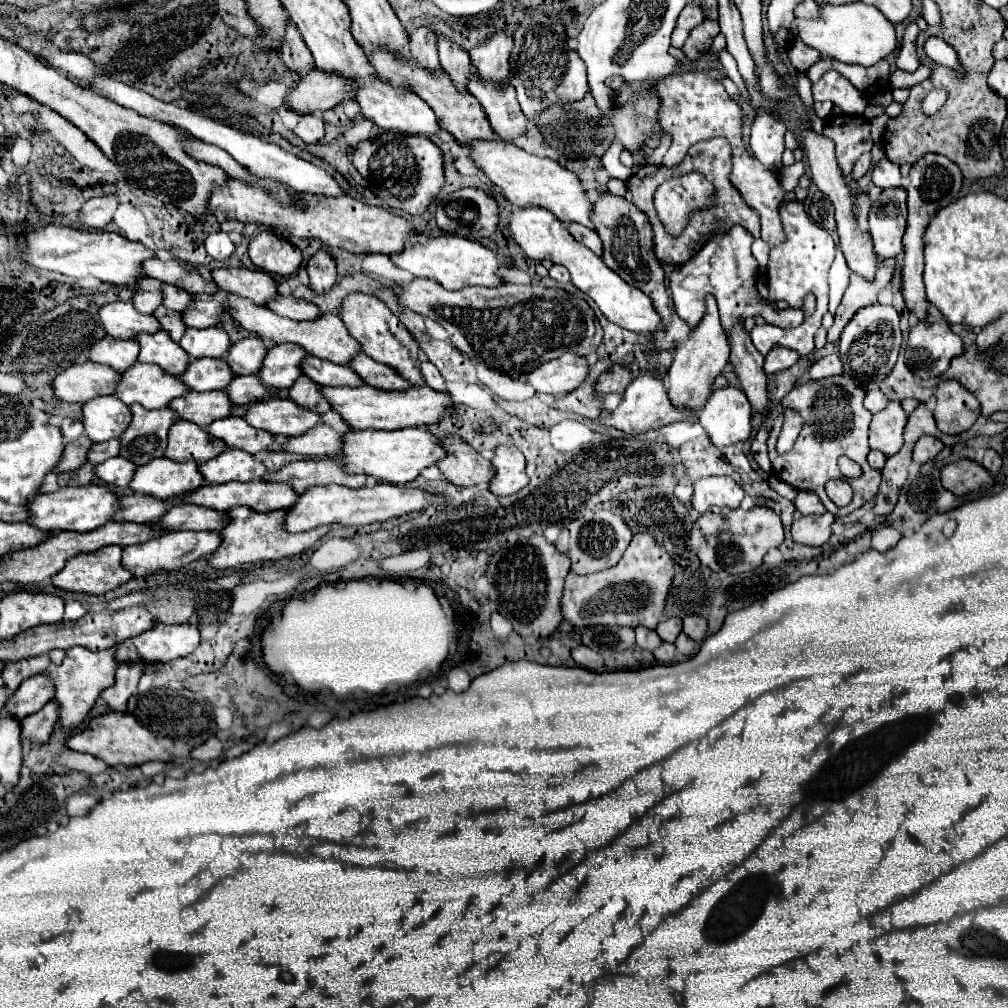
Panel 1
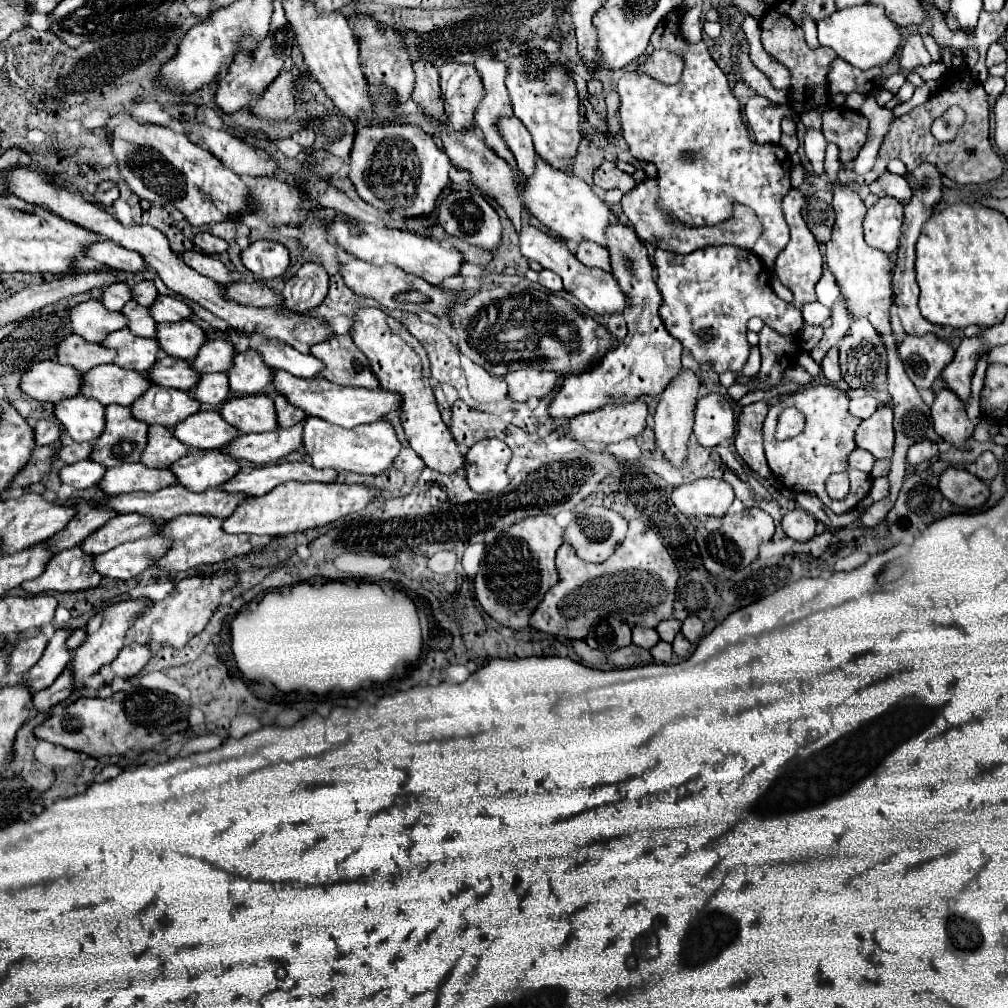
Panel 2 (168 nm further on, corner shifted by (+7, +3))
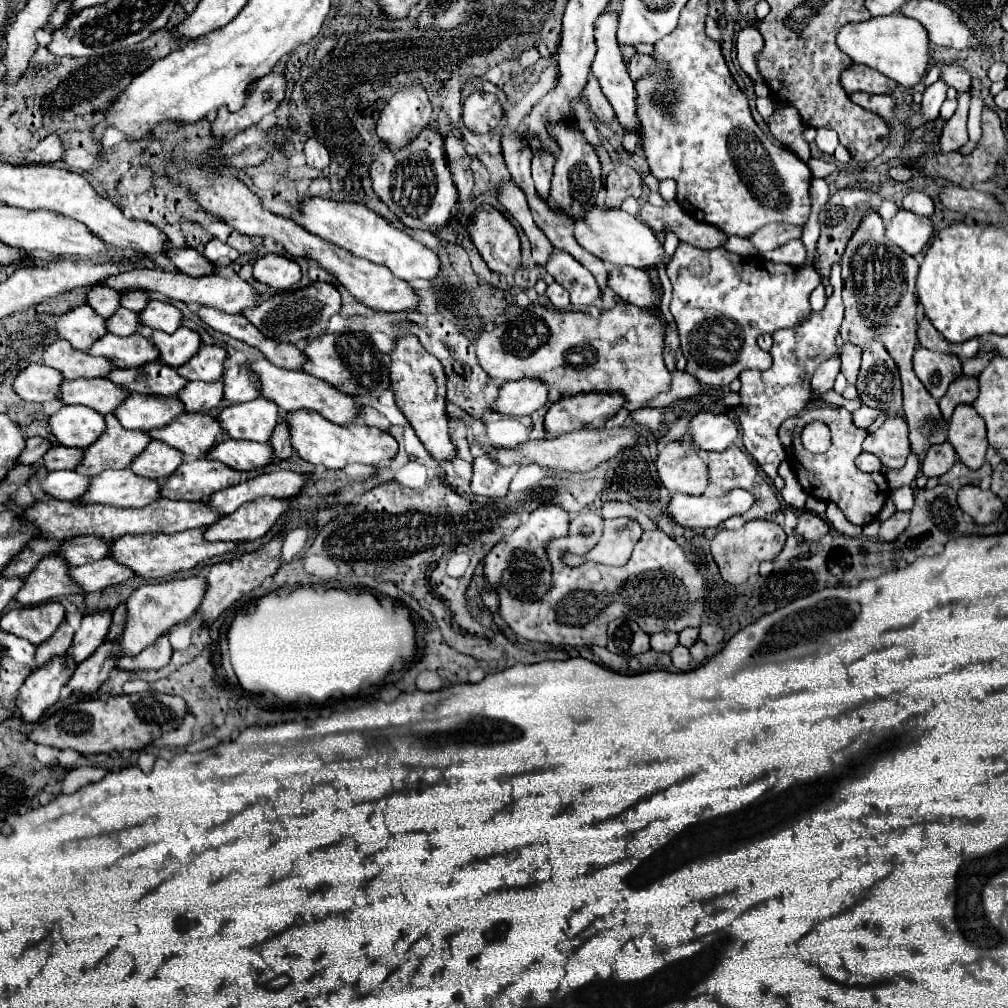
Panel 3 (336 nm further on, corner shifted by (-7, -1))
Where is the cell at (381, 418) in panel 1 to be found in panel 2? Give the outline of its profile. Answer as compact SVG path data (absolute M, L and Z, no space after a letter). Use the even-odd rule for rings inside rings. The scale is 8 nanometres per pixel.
M275 372L273 384L277 388L277 392L285 394L287 400L299 408L303 408L309 416L317 416L323 418L331 424L343 426L343 428L355 428L361 424L371 424L377 420L383 420L389 412L401 410L401 396L397 396L395 392L377 388L377 390L367 390L367 388L349 388L349 386L337 386L329 380L325 380L323 376L315 376L315 378L297 378L289 372Z

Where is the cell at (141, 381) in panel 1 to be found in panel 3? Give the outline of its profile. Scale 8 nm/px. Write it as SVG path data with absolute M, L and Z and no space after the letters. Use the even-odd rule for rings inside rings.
M105 378L63 380L59 386L59 400L63 404L89 406L103 416L109 414L111 408L115 408L115 404L119 404L119 400L123 400L127 394L129 392L125 388L117 388Z

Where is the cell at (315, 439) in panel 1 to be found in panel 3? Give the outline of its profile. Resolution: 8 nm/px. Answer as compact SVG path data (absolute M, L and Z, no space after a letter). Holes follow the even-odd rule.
M223 440L213 450L207 452L207 460L217 460L233 470L261 470L271 462L271 450L267 444L241 442L241 440Z

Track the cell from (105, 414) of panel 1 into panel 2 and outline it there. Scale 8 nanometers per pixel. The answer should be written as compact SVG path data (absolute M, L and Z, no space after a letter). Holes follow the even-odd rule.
M75 396L55 406L57 420L75 442L95 442L105 430L105 406L93 398Z

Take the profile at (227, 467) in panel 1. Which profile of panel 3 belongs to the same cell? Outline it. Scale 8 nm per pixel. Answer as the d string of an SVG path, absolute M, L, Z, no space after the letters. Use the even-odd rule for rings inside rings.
M207 458L183 462L159 488L159 498L199 502L223 488L239 484L241 472Z

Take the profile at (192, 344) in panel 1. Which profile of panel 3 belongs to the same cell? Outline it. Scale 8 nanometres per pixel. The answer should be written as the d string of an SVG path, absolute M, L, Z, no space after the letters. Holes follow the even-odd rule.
M183 326L177 328L173 334L153 330L149 340L159 350L159 362L173 366L173 368L187 362L201 346L199 334L189 328L183 328Z

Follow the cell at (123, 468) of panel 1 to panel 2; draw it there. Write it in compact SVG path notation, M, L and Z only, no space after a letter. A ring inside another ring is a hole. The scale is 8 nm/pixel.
M85 460L81 464L71 464L71 466L63 466L61 468L61 482L63 484L71 484L77 490L85 490L91 486L97 486L99 480L105 476L107 468L99 462L93 460Z

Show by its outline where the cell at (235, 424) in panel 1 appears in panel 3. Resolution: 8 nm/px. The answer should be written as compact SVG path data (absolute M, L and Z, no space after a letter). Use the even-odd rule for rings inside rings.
M179 414L167 426L155 428L147 434L151 440L161 440L193 458L203 458L215 444L227 438L219 428L219 422L209 414Z

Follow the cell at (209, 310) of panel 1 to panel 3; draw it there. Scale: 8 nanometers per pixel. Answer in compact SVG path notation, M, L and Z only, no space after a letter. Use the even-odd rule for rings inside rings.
M149 300L147 306L139 312L139 324L153 328L153 330L163 330L167 334L175 332L175 328L181 326L183 314L175 306L159 300Z

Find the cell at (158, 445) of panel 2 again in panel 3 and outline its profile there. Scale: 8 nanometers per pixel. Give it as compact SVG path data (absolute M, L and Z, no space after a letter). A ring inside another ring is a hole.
M153 440L147 444L147 448L131 462L131 472L143 478L161 478L165 480L175 472L175 468L183 462L183 454L175 452L173 448L167 448L165 444L159 444L159 440Z

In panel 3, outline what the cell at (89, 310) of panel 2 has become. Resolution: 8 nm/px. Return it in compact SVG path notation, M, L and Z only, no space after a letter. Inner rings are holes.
M81 304L57 318L57 334L75 350L85 352L91 346L91 340L97 340L107 332L103 332L103 318L95 316L87 304Z

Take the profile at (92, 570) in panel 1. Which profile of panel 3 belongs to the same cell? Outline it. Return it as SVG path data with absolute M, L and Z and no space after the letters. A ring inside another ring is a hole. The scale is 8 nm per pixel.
M45 556L33 570L27 574L21 590L17 592L15 600L23 606L37 606L47 602L55 596L77 594L79 586L67 576L67 564L55 556Z

